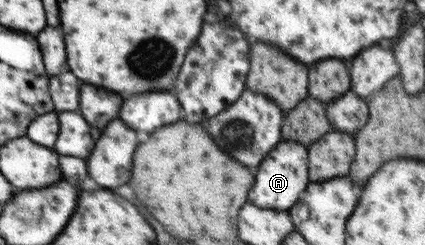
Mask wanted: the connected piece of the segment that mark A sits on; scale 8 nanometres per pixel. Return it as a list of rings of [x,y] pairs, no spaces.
[[[285,141],[269,158],[265,158],[265,166],[259,166],[257,170],[257,186],[253,186],[253,204],[266,209],[287,211],[297,204],[299,195],[307,188],[310,176],[307,176],[307,148],[300,142]]]

